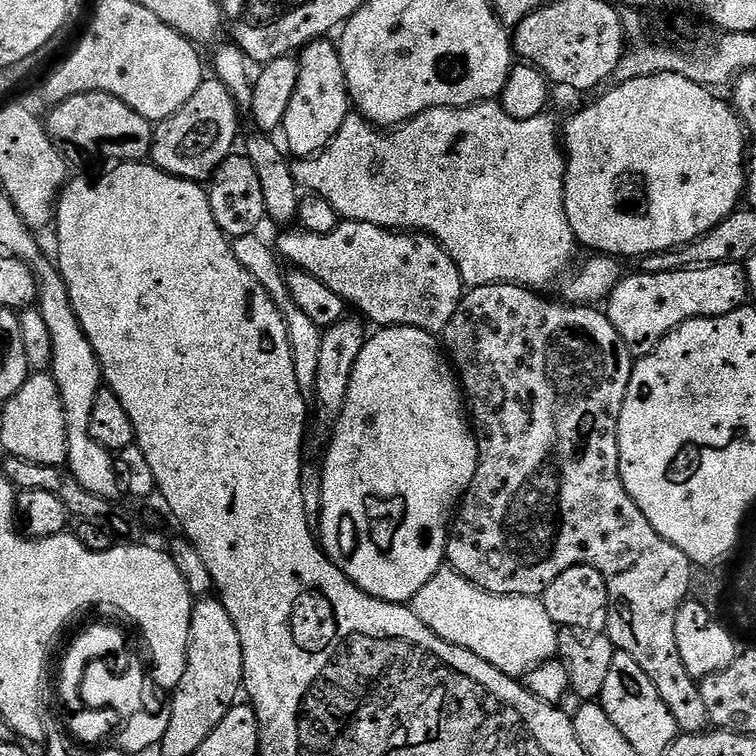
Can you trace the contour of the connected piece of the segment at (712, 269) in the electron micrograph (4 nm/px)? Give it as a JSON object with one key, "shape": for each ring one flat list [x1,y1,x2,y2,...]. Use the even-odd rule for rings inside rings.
{"shape":[[739,263,709,264,699,268,684,268,680,272,637,272,637,276,625,275,621,278,606,301,608,321,614,326,614,330,618,330,622,342,636,358,649,356,669,332,673,332,687,320,696,320,699,316,725,316,745,307,749,299,746,274]]}

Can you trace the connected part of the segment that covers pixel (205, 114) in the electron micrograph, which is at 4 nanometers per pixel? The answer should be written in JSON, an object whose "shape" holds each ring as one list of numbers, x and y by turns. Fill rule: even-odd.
{"shape":[[206,78,198,86,198,94,170,118,155,125,151,163,180,182,208,182,218,166,233,155,236,135,240,132,240,112,236,99,215,78]]}

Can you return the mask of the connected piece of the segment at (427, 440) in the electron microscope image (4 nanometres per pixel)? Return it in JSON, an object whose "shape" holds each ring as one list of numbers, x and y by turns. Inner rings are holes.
{"shape":[[380,328,377,333,377,336,369,335,367,339,365,339,362,354,358,354,358,362,354,362,354,374,350,378,350,390,346,394,346,402,342,406,342,414,338,417,334,427,331,429,330,435,332,435,332,441,328,444,328,453,325,454,324,460,322,459,322,471,320,474,322,478,322,490,320,491,322,494,322,506,318,509,318,516,320,516,318,539,328,559,333,560,338,566,338,570,342,570,342,574,346,574,366,594,370,594,374,598,385,600,391,604,407,605,418,594,418,590,422,590,422,586,426,586,426,582,430,582,430,578,434,578,434,574,439,572,445,563,446,549,448,547,448,532,446,529,450,524,450,513,459,505,464,493,467,492,470,486,470,482,474,478,474,474,478,470,478,446,476,445,475,431,470,423,469,417,466,415,466,404,462,399,462,389,458,383,458,377,453,365,450,363,449,357,442,351,437,337,431,332,423,332,417,328]]}

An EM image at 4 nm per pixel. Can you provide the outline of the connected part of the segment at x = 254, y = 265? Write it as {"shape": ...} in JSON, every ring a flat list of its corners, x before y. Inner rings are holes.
{"shape":[[260,234,251,236,238,236,231,241,234,250,234,258,258,278,258,282,270,294,272,301,278,306,278,310,284,316,284,321,288,327,288,337,290,338,290,350,294,358,294,378,298,378,298,390,305,398,312,396,314,382,318,382,318,358,322,351,322,338,324,332,314,322,310,322,307,314,302,314,300,307,292,301,292,292,288,288,288,277,282,267,282,261,273,245,268,244,260,237]]}

